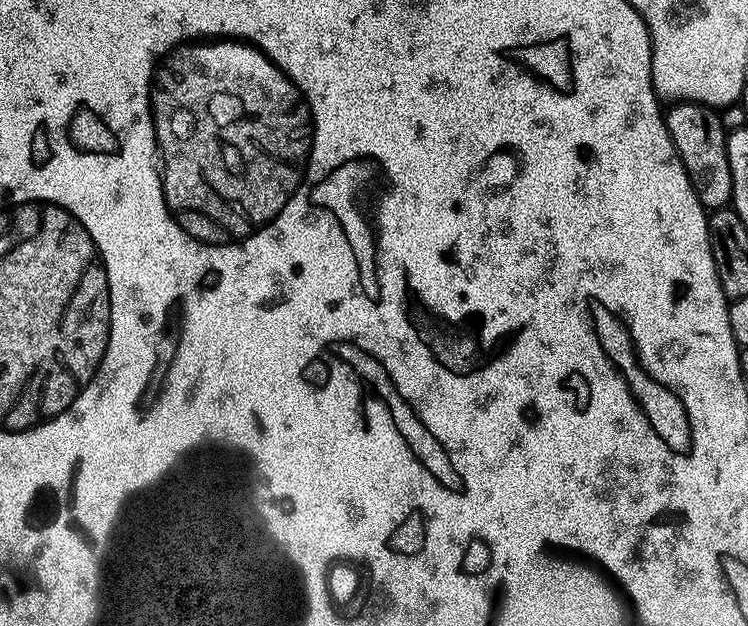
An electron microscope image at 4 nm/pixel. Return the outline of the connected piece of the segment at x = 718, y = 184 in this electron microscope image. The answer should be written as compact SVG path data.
M676 102L667 109L666 123L668 133L676 147L684 173L690 178L692 189L698 194L700 205L705 210L729 207L732 203L732 175L726 154L728 132L720 121L721 113L704 104Z

